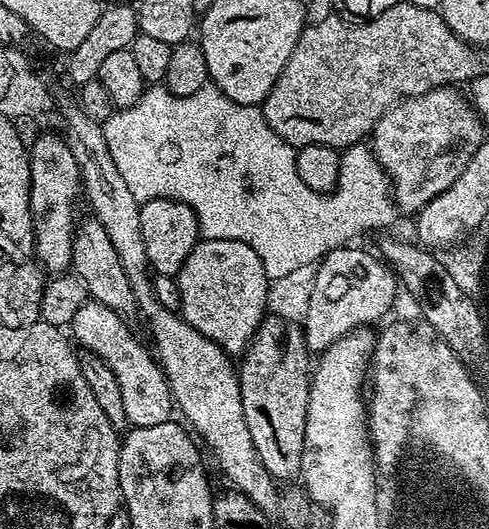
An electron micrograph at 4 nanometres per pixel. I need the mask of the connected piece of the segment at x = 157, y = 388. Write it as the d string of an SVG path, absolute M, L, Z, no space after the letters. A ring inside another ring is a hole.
M87 302L74 314L70 325L70 336L80 348L90 350L114 370L118 386L122 390L122 402L126 405L129 425L158 426L173 415L174 401L168 389L168 380L160 367L157 357L128 329L128 324L121 313L107 308L104 304ZM72 331L72 332L71 332ZM76 340L77 341L76 341ZM149 352L149 353L148 353Z

